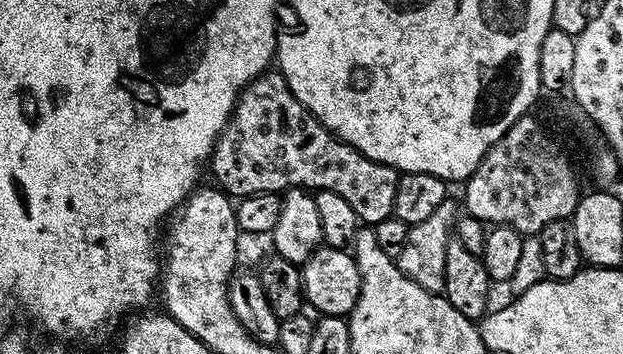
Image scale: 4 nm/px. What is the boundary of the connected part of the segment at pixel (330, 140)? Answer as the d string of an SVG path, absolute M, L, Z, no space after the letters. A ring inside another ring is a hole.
M289 84L284 95L290 95L288 103L292 103L296 111L292 111L292 107L288 107L288 111L276 111L276 107L244 111L244 104L238 102L227 125L220 123L224 129L216 143L214 164L219 179L224 181L223 188L233 198L241 199L293 189L321 191L337 187L339 194L350 201L361 224L379 225L393 218L401 172L367 159L337 138L318 117L318 120L309 117L301 98ZM240 115L260 115L260 123L248 127L248 123L240 123ZM264 119L272 119L272 123L264 123Z

